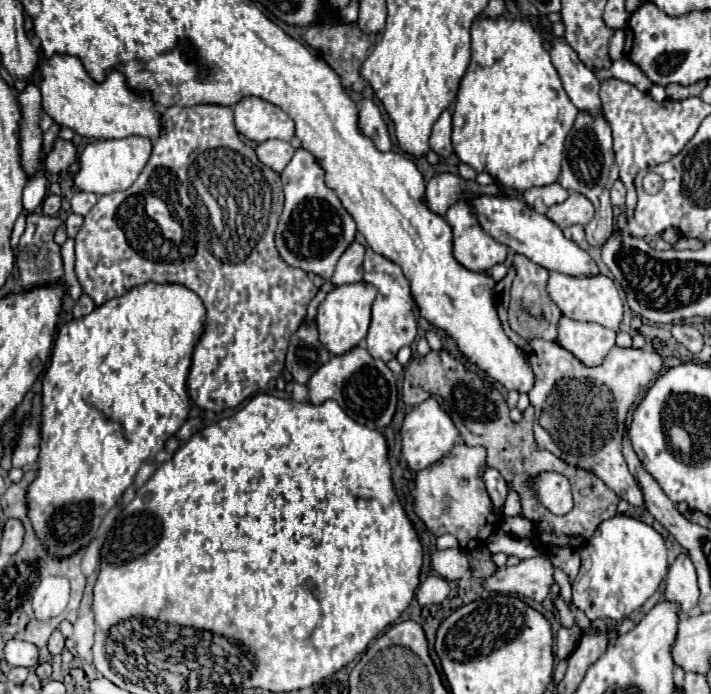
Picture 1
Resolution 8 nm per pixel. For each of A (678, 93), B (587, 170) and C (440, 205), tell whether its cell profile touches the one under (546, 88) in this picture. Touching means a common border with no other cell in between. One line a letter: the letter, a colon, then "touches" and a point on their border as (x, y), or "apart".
A: apart
B: touches (564, 143)
C: touches (500, 186)

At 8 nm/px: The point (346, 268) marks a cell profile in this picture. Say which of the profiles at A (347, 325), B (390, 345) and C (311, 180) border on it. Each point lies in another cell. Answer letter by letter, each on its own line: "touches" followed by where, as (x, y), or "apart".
A: touches (348, 283)
B: touches (362, 263)
C: touches (341, 255)

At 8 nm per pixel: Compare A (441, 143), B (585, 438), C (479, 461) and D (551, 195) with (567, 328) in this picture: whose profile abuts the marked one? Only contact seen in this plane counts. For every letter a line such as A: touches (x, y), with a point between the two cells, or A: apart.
A: apart
B: touches (579, 359)
C: apart
D: apart

